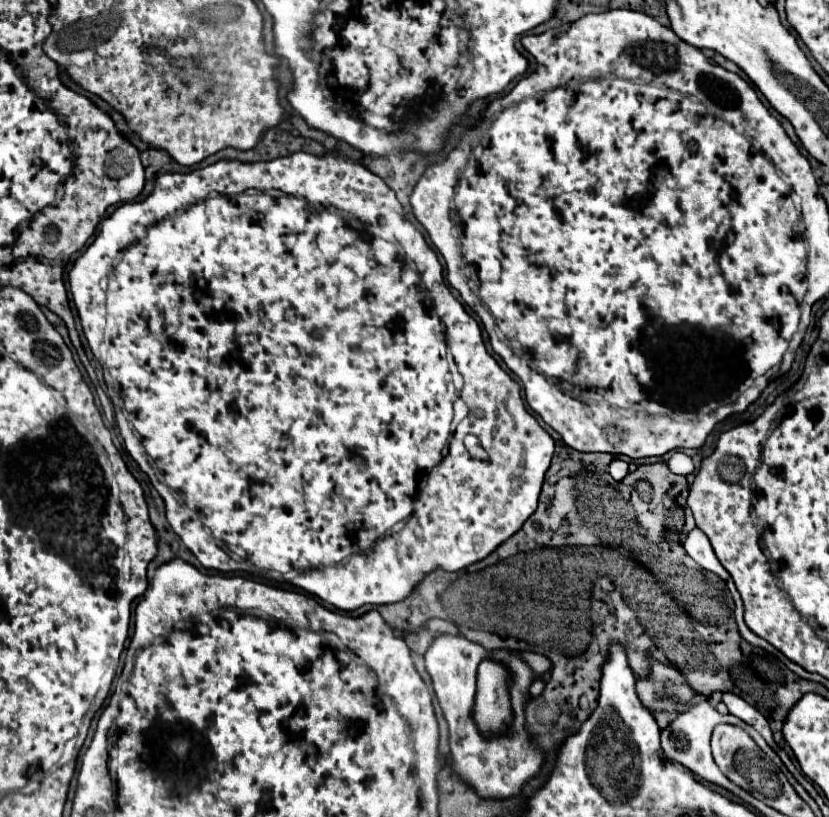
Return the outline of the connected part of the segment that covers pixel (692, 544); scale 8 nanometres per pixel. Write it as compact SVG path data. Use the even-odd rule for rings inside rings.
M693 529L687 539L685 539L685 551L689 553L689 557L693 561L697 561L703 569L719 575L723 581L729 581L729 573L725 571L725 567L719 563L719 559L713 555L713 547L709 547L709 539L705 539L705 535L701 535L701 531Z

